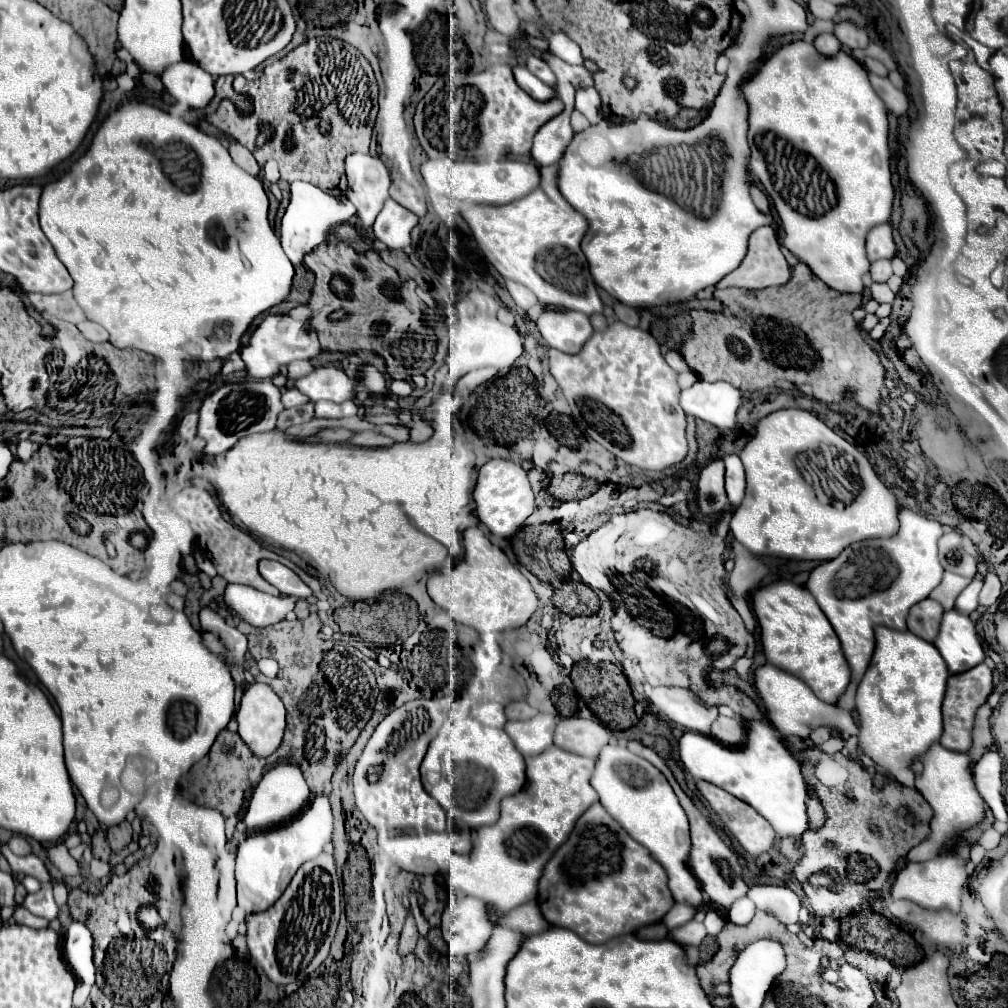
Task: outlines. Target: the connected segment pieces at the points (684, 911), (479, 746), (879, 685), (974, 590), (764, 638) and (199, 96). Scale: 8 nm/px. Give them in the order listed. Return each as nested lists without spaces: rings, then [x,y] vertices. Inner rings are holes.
[[[675,904],[675,906],[665,914],[663,924],[665,924],[669,930],[673,930],[673,928],[677,928],[677,926],[681,926],[681,924],[693,920],[693,916],[695,916],[695,910],[693,910],[691,906]]]
[[[467,716],[467,718],[463,718],[463,720],[445,720],[445,724],[441,726],[437,738],[429,744],[429,750],[427,750],[425,760],[423,760],[423,764],[421,764],[421,780],[423,780],[425,790],[427,790],[427,792],[429,792],[429,794],[431,794],[445,810],[461,808],[461,810],[467,810],[467,812],[479,812],[479,814],[481,814],[481,822],[477,822],[475,826],[479,826],[479,824],[493,824],[493,822],[497,822],[497,818],[499,818],[499,802],[501,802],[501,798],[503,798],[503,796],[511,796],[511,794],[515,794],[515,792],[519,792],[519,790],[523,788],[523,784],[525,784],[525,762],[523,762],[523,756],[521,756],[521,754],[517,752],[517,748],[513,746],[511,738],[505,734],[505,730],[481,726],[477,720],[473,720],[471,716]],[[447,780],[449,780],[451,790],[453,790],[451,796],[447,796]]]
[[[877,626],[875,638],[877,638],[877,646],[875,646],[873,660],[865,676],[861,678],[857,686],[857,694],[855,694],[855,704],[859,712],[859,740],[857,740],[855,750],[869,756],[877,764],[877,768],[891,774],[903,786],[913,786],[915,774],[911,772],[911,764],[921,754],[925,754],[925,750],[933,746],[943,732],[941,702],[945,696],[949,670],[939,650],[931,642],[921,640],[913,636],[911,632],[899,632],[887,626]]]
[[[973,578],[973,580],[969,582],[969,586],[957,596],[955,608],[957,608],[957,610],[963,610],[965,614],[971,614],[971,612],[977,608],[977,596],[979,596],[979,592],[981,592],[981,586],[983,586],[983,580]]]
[[[789,580],[769,584],[753,594],[753,612],[761,628],[761,644],[767,662],[807,682],[819,700],[837,704],[837,698],[851,682],[851,670],[833,626],[809,590]]]
[[[191,60],[169,66],[161,74],[161,80],[173,98],[189,104],[191,108],[205,108],[215,94],[213,78]]]

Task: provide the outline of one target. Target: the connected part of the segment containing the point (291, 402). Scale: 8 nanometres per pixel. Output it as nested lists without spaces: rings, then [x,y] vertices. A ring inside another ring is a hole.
[[[287,388],[283,390],[283,398],[281,398],[283,406],[285,408],[293,408],[293,406],[301,406],[301,404],[307,404],[309,398],[305,394],[301,394],[297,388]]]

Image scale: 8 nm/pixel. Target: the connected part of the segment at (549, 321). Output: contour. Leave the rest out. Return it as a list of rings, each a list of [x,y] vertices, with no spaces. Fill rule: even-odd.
[[[545,310],[537,318],[537,328],[549,348],[577,354],[593,334],[589,316],[569,310]]]

